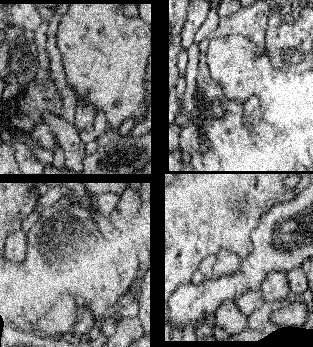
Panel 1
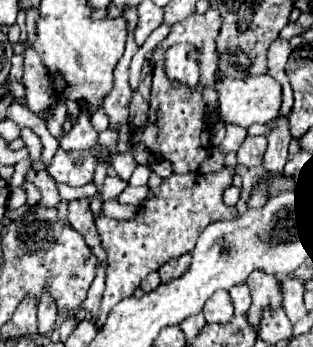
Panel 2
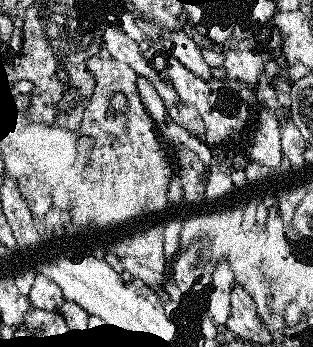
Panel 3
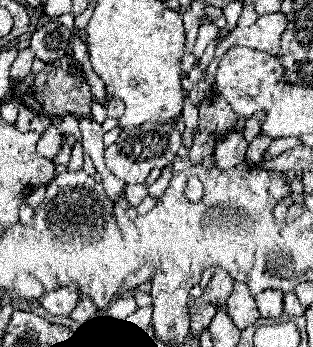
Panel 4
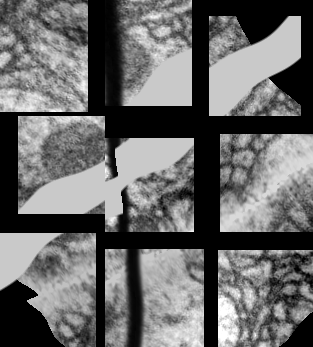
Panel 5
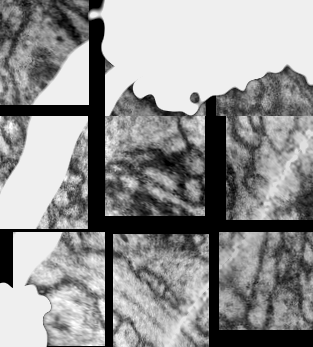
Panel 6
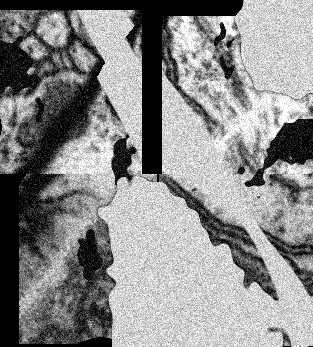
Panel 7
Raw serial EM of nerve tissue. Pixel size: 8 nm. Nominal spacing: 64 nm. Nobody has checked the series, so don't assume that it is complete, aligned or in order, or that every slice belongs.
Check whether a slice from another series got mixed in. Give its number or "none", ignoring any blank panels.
7

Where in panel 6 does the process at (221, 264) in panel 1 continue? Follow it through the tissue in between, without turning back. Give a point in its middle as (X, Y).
(158, 286)

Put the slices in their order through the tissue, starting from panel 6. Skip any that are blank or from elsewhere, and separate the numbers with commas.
6, 3, 2, 1, 4, 5

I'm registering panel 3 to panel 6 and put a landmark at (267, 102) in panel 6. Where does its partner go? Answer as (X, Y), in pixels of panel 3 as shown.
(261, 135)

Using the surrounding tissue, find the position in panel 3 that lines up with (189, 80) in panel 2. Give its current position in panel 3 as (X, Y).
(112, 122)

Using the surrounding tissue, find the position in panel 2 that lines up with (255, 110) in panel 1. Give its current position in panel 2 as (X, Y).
(207, 116)

